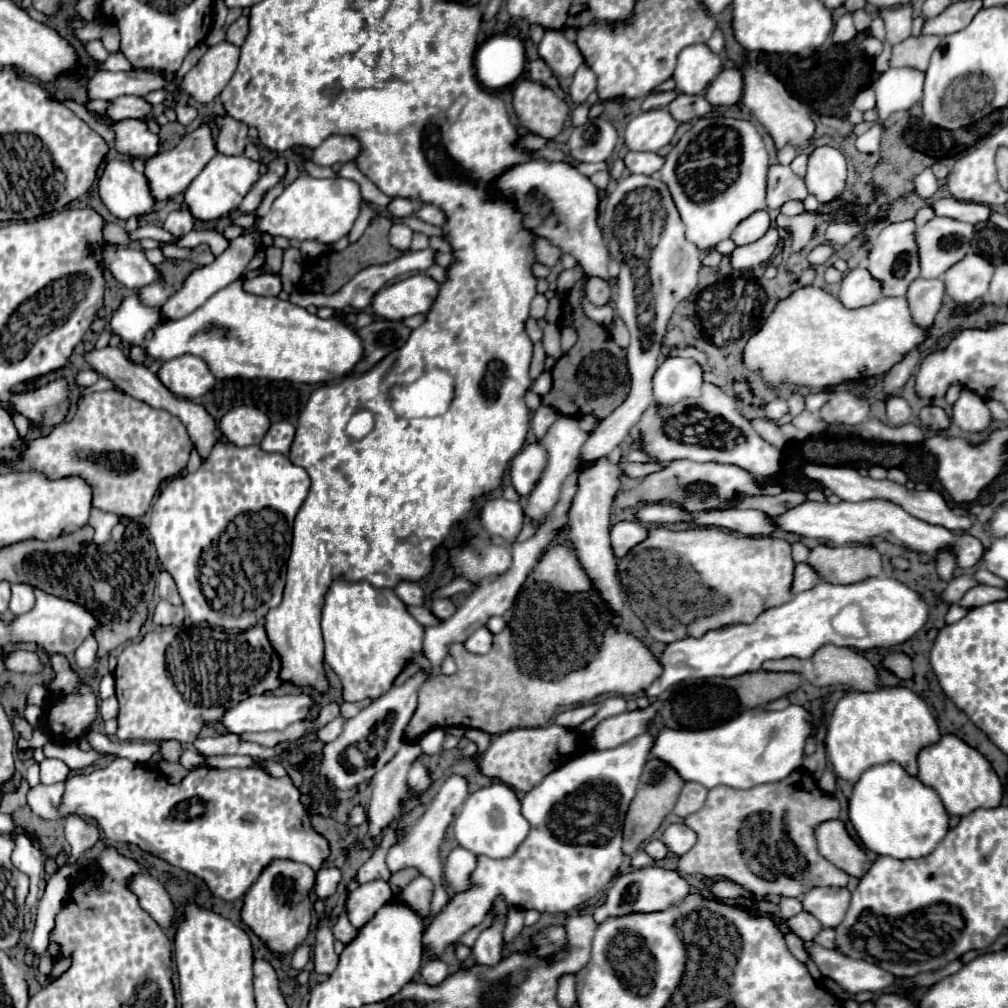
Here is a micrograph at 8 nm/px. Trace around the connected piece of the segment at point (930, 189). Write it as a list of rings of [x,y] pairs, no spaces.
[[[927,168],[921,174],[917,174],[917,178],[913,180],[913,194],[917,194],[919,198],[931,198],[935,192],[939,190],[939,182],[935,180],[933,172]]]

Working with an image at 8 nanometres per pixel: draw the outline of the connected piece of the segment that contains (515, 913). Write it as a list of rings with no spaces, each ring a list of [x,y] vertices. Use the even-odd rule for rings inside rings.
[[[511,906],[509,916],[507,916],[507,926],[505,926],[505,932],[503,932],[505,942],[511,942],[513,938],[517,938],[521,928],[523,928],[523,910]]]

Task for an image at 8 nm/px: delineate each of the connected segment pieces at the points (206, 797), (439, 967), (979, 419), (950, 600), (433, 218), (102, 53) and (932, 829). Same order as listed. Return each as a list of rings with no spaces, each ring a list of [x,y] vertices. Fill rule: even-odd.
[[[115,758],[109,766],[105,768],[99,768],[99,770],[93,770],[91,774],[75,774],[71,778],[65,780],[65,792],[63,792],[63,798],[61,798],[61,804],[59,804],[59,816],[69,816],[69,814],[77,814],[81,818],[89,818],[89,820],[95,820],[97,826],[101,828],[101,832],[107,836],[107,840],[111,842],[129,842],[129,844],[137,844],[141,850],[157,856],[157,858],[163,858],[165,862],[169,862],[171,866],[177,866],[189,874],[195,874],[199,876],[201,880],[207,882],[207,886],[211,888],[211,892],[223,900],[235,900],[235,898],[241,898],[247,888],[257,880],[257,876],[261,874],[261,870],[271,864],[273,860],[277,858],[287,858],[287,860],[295,860],[295,862],[303,862],[303,864],[309,864],[313,870],[319,870],[321,868],[321,862],[327,858],[329,854],[329,844],[327,840],[317,834],[311,826],[311,820],[307,816],[307,812],[303,810],[301,802],[299,802],[299,790],[297,786],[293,784],[293,780],[289,776],[283,776],[283,778],[273,778],[269,776],[267,772],[263,770],[253,770],[253,768],[247,768],[247,770],[241,770],[241,768],[231,768],[231,770],[217,770],[217,768],[209,768],[209,766],[199,766],[199,768],[193,768],[179,784],[171,784],[159,768],[151,768],[149,764],[135,764],[127,758]]]
[[[429,960],[429,962],[425,962],[423,968],[421,968],[423,980],[425,980],[427,984],[431,984],[431,986],[435,986],[437,982],[441,982],[447,974],[449,974],[447,964],[441,962],[441,960]]]
[[[963,390],[959,400],[953,406],[953,424],[957,424],[965,432],[985,432],[991,426],[991,412],[983,398],[975,396],[971,390]]]
[[[971,574],[957,576],[957,578],[953,578],[953,580],[947,584],[947,588],[945,588],[939,596],[941,596],[941,600],[947,602],[947,604],[957,604],[957,602],[963,598],[963,592],[967,592],[967,588],[971,588],[971,586],[975,586],[975,584],[977,584],[977,582],[973,580]]]
[[[425,204],[425,206],[421,206],[415,214],[417,214],[417,218],[421,218],[421,220],[433,224],[433,226],[443,226],[443,224],[447,222],[445,212],[443,212],[439,206],[433,206],[433,204]]]
[[[91,40],[91,42],[87,44],[87,52],[89,52],[89,56],[91,56],[93,60],[97,60],[97,62],[101,62],[101,60],[105,60],[105,58],[109,56],[109,52],[103,48],[101,40]]]
[[[897,762],[879,764],[863,772],[859,784],[853,786],[849,820],[867,850],[897,860],[919,858],[933,852],[935,844],[947,834],[949,824],[949,816],[937,792],[923,786],[919,778],[909,776]]]

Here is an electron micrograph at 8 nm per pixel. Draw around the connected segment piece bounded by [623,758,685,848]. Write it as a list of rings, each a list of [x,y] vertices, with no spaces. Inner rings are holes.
[[[651,758],[641,774],[639,780],[639,788],[635,798],[629,804],[627,816],[625,816],[625,824],[623,824],[623,844],[637,844],[635,848],[639,848],[639,844],[643,844],[649,836],[653,836],[653,832],[661,826],[661,822],[665,820],[665,816],[673,810],[677,796],[683,788],[683,778],[663,760],[659,758]]]

